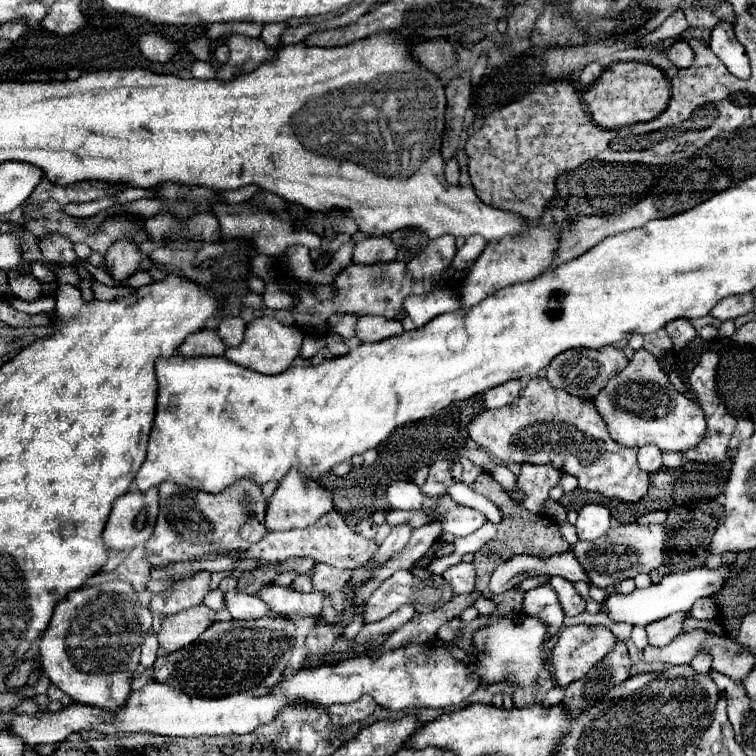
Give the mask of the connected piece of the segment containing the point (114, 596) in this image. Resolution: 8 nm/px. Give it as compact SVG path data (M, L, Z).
M110 580L96 586L84 586L68 592L54 606L54 616L40 640L40 662L46 676L52 684L66 692L74 702L86 704L92 708L102 708L116 712L124 706L124 700L130 694L130 678L138 668L140 644L146 638L152 626L152 612L138 602L136 590L130 582Z

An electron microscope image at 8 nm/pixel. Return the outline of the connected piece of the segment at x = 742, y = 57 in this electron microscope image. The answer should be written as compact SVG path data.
M720 22L710 36L710 50L724 62L730 74L748 80L750 78L750 62L744 46L738 42L734 34L734 26L730 22Z

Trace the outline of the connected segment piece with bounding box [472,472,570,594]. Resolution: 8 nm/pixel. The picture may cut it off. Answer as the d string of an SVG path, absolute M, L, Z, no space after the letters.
M480 474L476 478L476 482L472 484L472 488L478 492L478 494L484 494L486 498L490 498L492 502L496 502L504 514L504 520L498 524L498 534L494 540L490 540L480 552L476 552L474 556L474 568L478 572L478 584L476 584L476 590L478 592L488 592L488 582L490 582L490 576L494 572L496 566L500 566L502 562L510 560L512 556L516 554L534 554L534 556L540 556L540 558L548 558L552 554L562 554L566 550L570 550L570 544L560 536L560 530L556 524L542 524L544 520L532 512L528 512L524 508L524 504L520 502L514 502L512 498L508 498L508 494L504 492L504 488L490 476L490 474Z

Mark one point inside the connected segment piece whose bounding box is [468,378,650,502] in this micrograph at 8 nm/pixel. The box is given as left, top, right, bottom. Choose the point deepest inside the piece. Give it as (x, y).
(548, 426)

